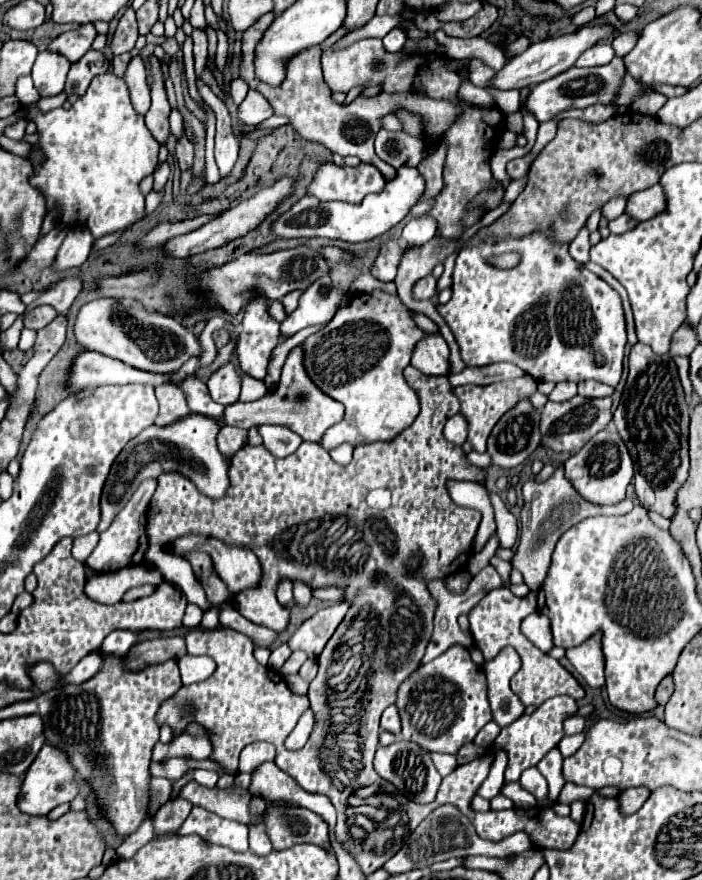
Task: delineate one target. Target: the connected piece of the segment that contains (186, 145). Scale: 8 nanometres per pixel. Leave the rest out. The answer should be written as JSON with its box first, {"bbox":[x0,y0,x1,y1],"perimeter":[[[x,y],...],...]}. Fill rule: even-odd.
{"bbox":[176,136,194,172],"perimeter":[[[182,136],[182,138],[176,142],[176,156],[178,156],[180,172],[190,172],[192,166],[194,166],[194,148],[192,148],[192,144],[188,142],[186,136]]]}

